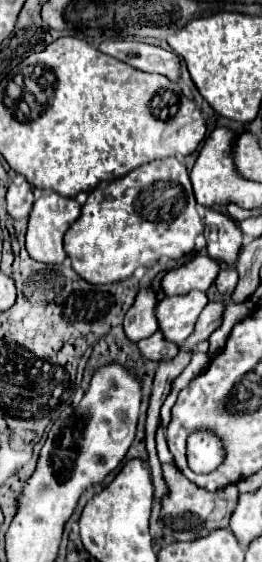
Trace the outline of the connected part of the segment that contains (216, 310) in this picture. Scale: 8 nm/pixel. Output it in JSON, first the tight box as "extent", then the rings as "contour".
{"extent":[178,303,226,351],"contour":[[[208,303],[202,311],[202,315],[198,317],[198,323],[196,323],[196,329],[194,329],[194,335],[190,335],[190,339],[186,339],[184,343],[180,343],[178,347],[184,349],[184,351],[190,351],[194,349],[196,343],[208,339],[220,325],[222,325],[222,317],[224,317],[224,309],[226,305],[224,303]]]}

